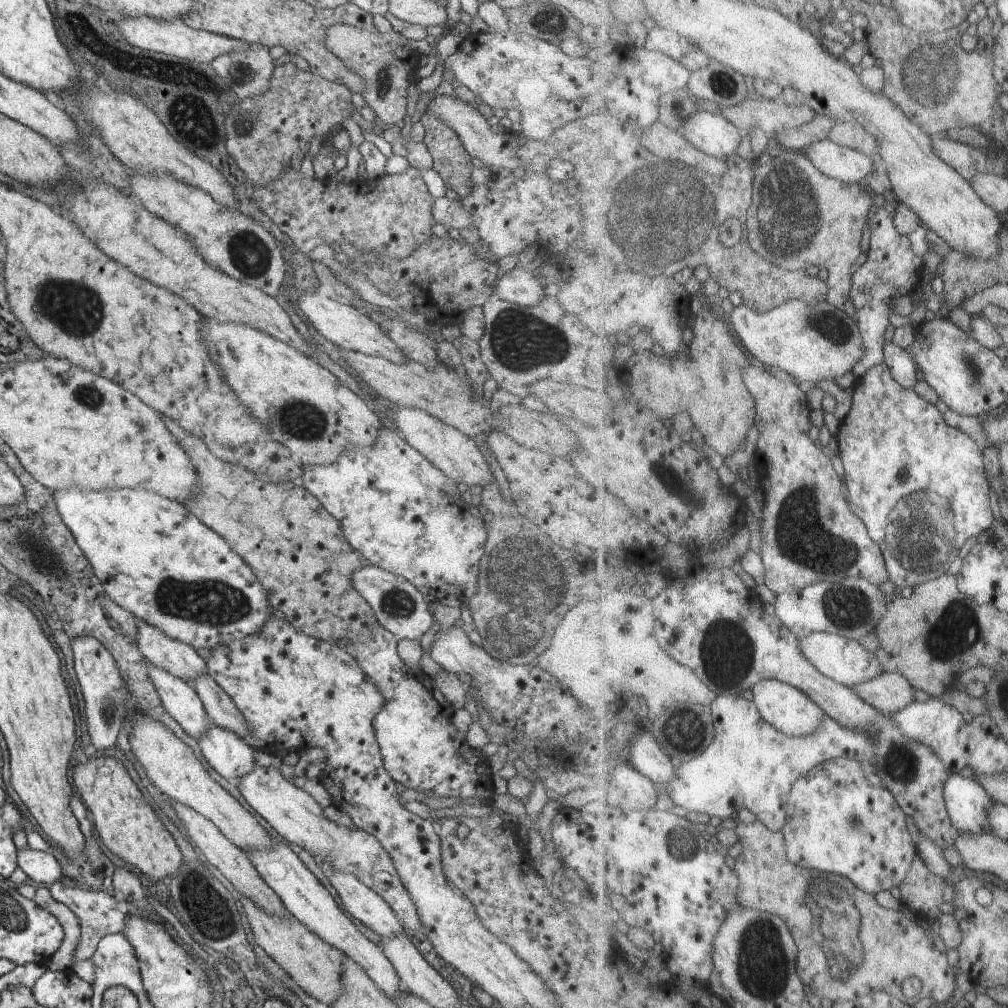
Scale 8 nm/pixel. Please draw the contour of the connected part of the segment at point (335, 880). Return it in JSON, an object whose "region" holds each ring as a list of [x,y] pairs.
{"region":[[[331,868],[329,880],[337,890],[344,908],[381,938],[405,934],[390,905],[354,874]]]}

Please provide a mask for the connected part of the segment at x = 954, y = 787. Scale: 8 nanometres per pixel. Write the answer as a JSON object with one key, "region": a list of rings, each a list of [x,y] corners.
{"region":[[[955,774],[948,780],[946,800],[960,834],[992,834],[990,810],[998,800],[978,778]]]}

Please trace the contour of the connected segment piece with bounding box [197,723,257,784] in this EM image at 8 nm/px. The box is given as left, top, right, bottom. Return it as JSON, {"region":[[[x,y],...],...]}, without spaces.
{"region":[[[211,723],[210,728],[208,728],[197,741],[206,762],[208,762],[220,776],[226,778],[226,780],[229,780],[233,784],[237,783],[242,776],[250,774],[250,772],[257,767],[254,754],[252,753],[254,748],[251,747],[247,741],[238,738],[238,736],[236,736],[234,732],[230,732],[230,730],[224,730],[224,728],[220,728],[220,726]]]}

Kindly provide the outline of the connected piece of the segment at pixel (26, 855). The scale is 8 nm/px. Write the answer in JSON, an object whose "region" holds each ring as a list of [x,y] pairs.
{"region":[[[24,848],[17,850],[17,864],[22,870],[38,884],[52,884],[63,880],[62,868],[50,853]]]}

